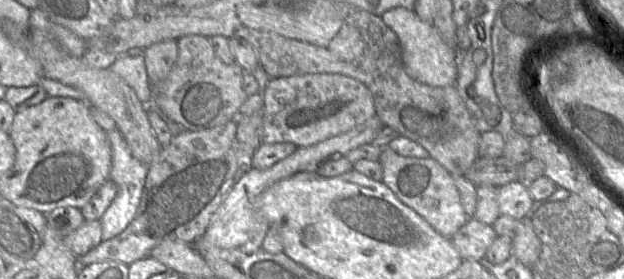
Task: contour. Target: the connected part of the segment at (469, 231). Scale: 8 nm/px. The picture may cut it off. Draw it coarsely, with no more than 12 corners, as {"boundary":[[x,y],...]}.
{"boundary":[[470,217],[451,241],[463,260],[480,261],[497,234]]}

